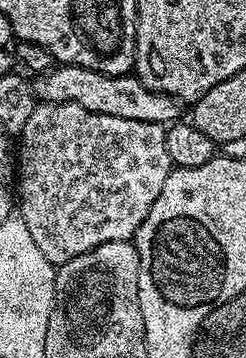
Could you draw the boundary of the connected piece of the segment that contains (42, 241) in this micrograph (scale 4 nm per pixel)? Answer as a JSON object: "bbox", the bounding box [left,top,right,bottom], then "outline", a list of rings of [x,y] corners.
{"bbox":[18,102,173,264],"outline":[[[40,102],[30,112],[30,120],[26,120],[26,128],[19,135],[18,146],[18,217],[30,228],[30,237],[34,244],[42,248],[42,256],[53,264],[63,264],[98,248],[107,242],[126,242],[135,235],[136,230],[146,220],[146,212],[150,212],[150,204],[158,200],[158,192],[162,192],[162,184],[166,184],[166,176],[170,176],[173,164],[170,152],[166,152],[166,129],[158,123],[146,123],[144,120],[123,119],[117,116],[91,114],[77,103]]]}

